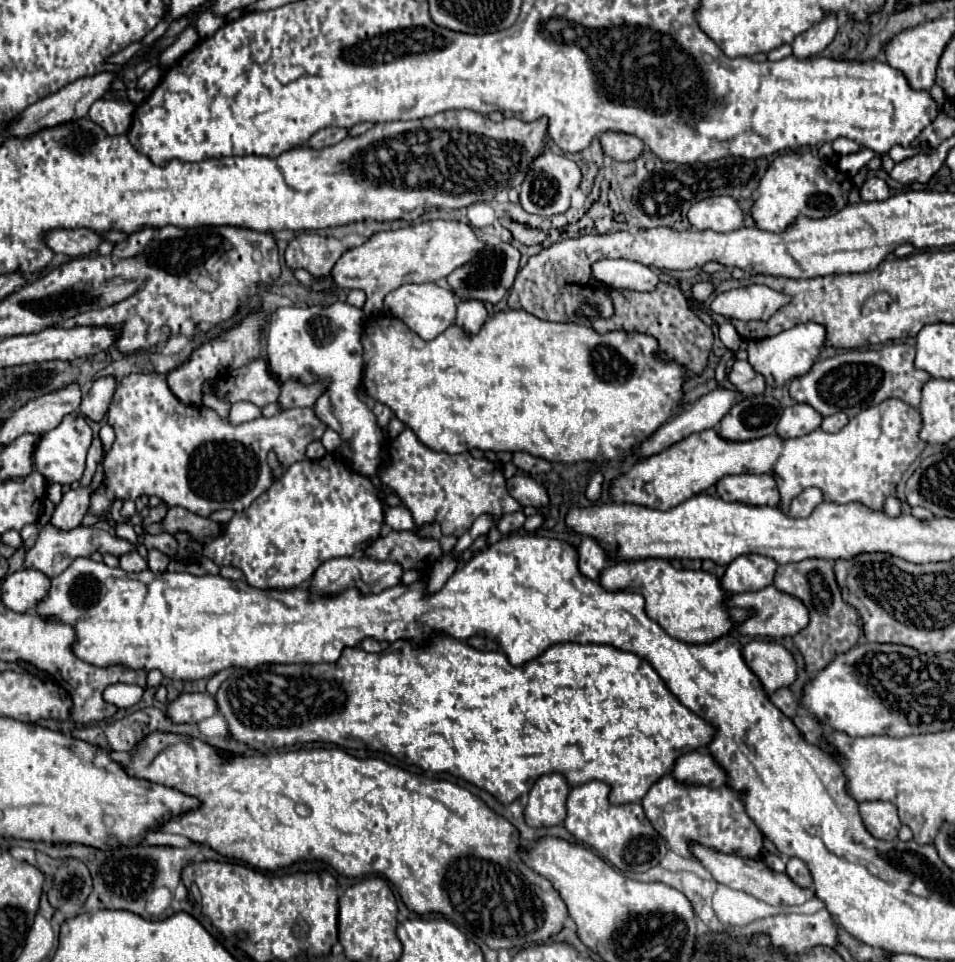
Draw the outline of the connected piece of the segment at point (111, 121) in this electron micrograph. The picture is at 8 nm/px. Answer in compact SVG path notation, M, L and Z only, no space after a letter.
M98 99L90 107L88 117L108 135L124 135L130 129L136 103L128 99Z

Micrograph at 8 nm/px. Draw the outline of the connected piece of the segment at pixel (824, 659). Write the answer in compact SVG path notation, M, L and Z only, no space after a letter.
M804 559L802 563L786 563L778 565L776 577L774 577L774 587L782 593L788 593L796 599L800 599L808 613L810 613L810 623L806 629L802 629L798 635L794 635L794 645L804 657L804 667L806 673L814 675L820 669L824 669L838 653L848 651L860 635L858 627L858 613L854 607L842 601L840 589L834 579L832 563L826 559Z

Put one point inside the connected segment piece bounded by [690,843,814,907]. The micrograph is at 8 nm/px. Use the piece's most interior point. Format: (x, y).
(753, 876)

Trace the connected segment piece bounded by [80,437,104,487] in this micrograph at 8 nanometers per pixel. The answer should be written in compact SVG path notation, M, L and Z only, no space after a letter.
M96 437L96 439L92 439L92 445L90 445L90 451L88 451L88 457L86 457L86 471L84 471L84 477L82 477L82 481L80 481L82 487L90 485L90 479L92 479L92 475L94 475L94 471L96 471L96 463L98 463L100 459L104 459L104 451L102 451L100 439Z

